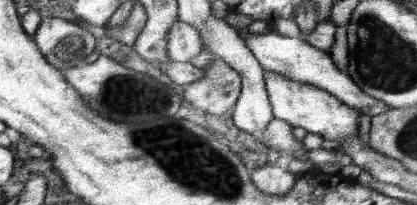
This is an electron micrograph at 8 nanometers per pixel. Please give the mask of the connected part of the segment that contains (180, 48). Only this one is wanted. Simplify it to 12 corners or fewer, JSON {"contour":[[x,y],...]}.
{"contour":[[177,21],[170,28],[168,57],[190,62],[202,50],[194,26]]}

